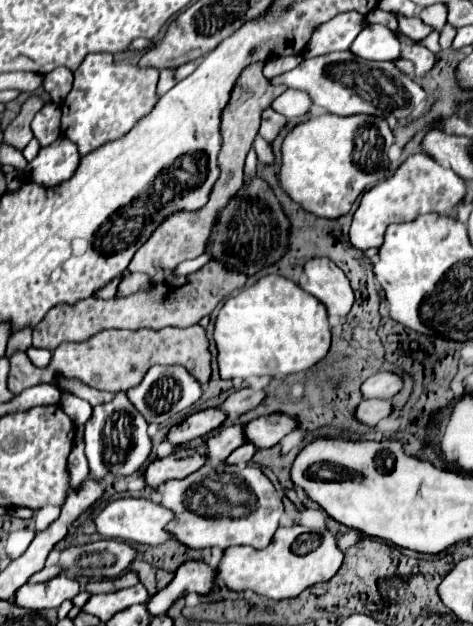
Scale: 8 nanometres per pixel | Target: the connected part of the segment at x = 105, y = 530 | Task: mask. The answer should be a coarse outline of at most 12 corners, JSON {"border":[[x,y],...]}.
{"border":[[120,498],[94,518],[96,532],[142,544],[172,540],[172,512]]}

